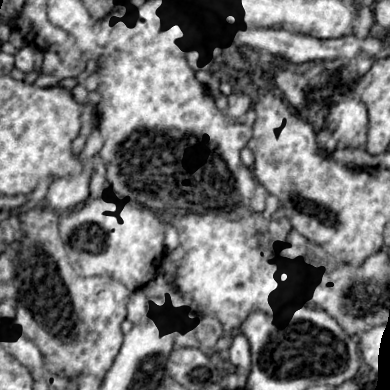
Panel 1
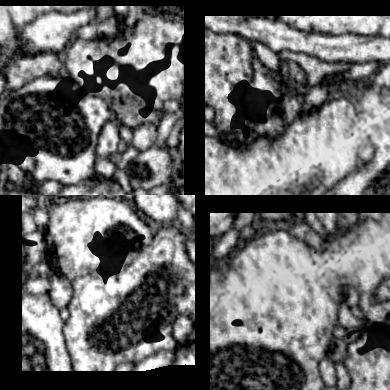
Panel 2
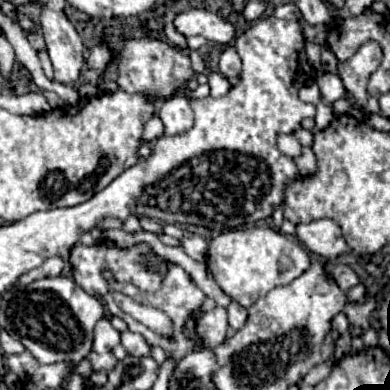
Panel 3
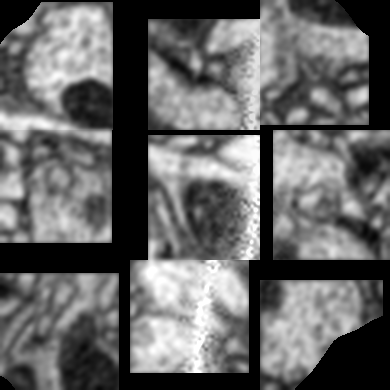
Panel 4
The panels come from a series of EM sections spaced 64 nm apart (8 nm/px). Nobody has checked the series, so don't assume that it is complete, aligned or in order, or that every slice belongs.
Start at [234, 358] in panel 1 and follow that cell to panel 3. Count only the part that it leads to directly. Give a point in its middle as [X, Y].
[106, 337]

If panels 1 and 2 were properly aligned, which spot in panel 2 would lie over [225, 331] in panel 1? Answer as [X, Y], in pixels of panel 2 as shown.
[129, 122]

